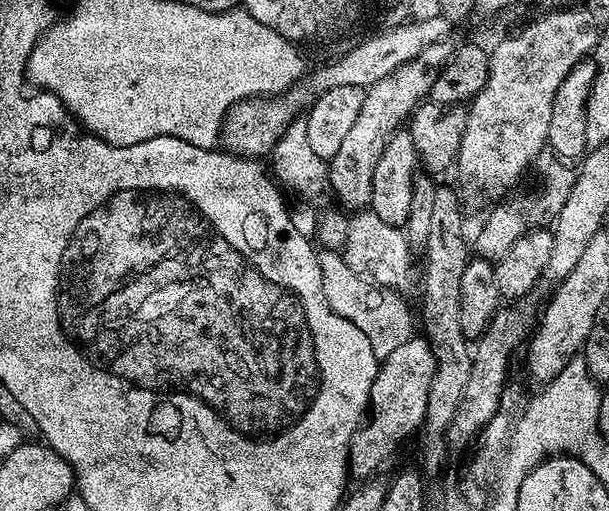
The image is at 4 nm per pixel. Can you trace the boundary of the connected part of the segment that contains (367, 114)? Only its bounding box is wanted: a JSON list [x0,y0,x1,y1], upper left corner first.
[327,40,453,212]

